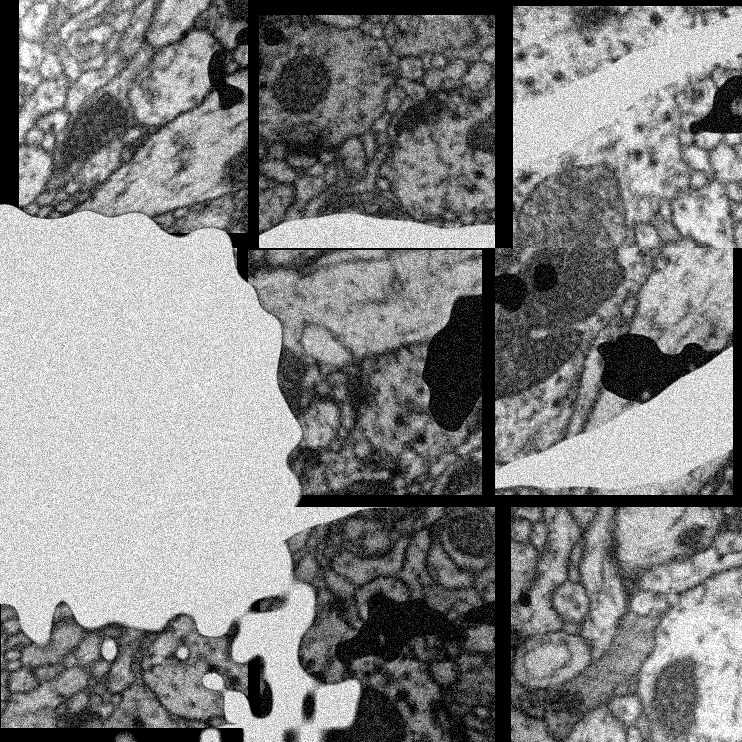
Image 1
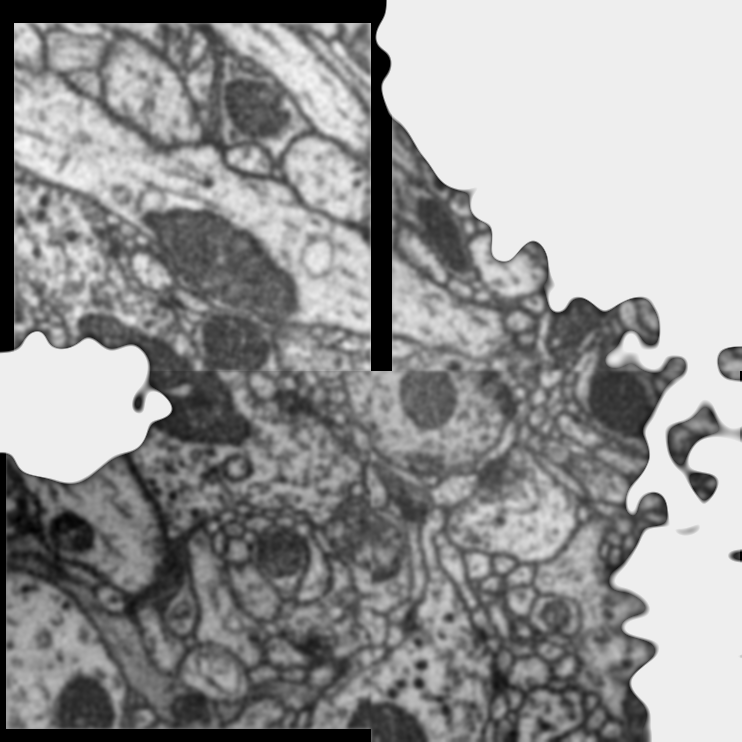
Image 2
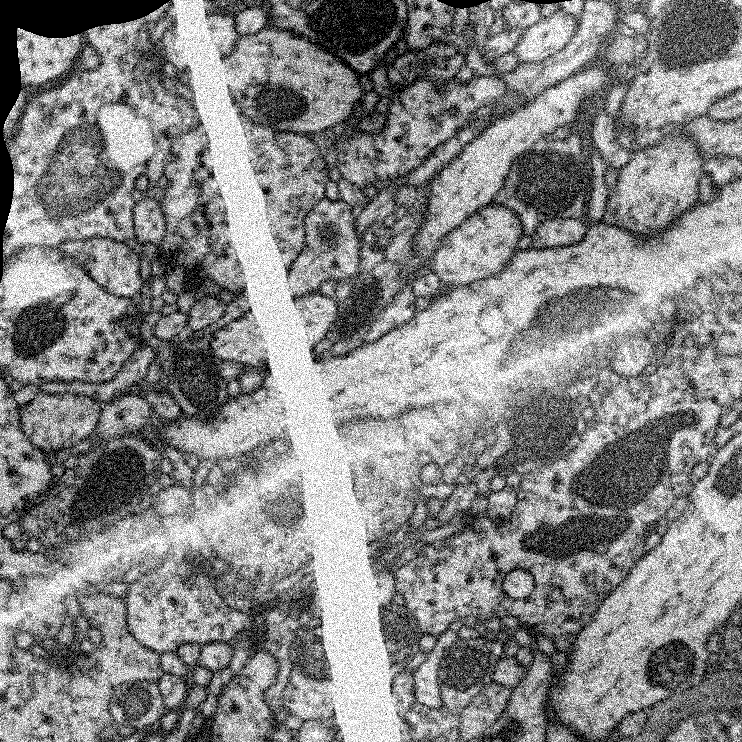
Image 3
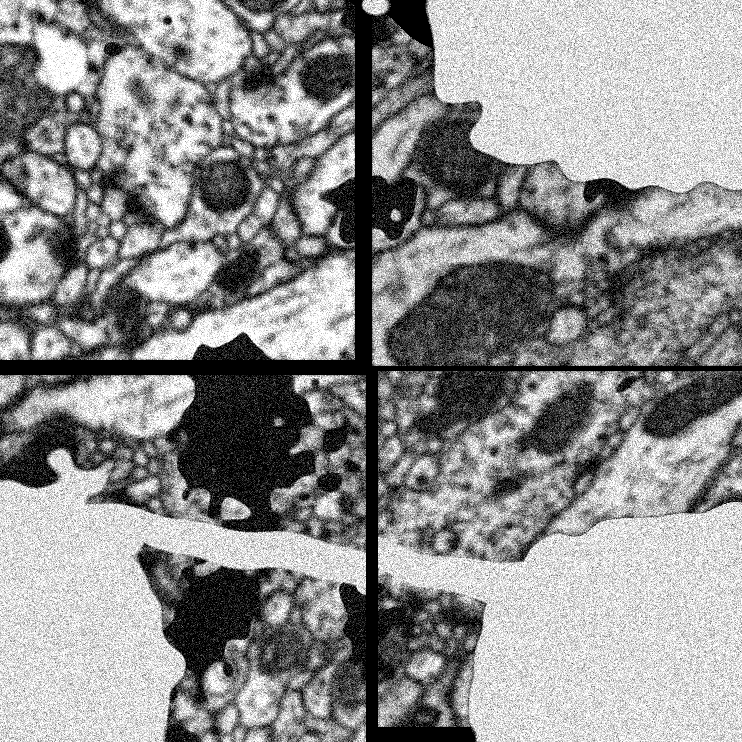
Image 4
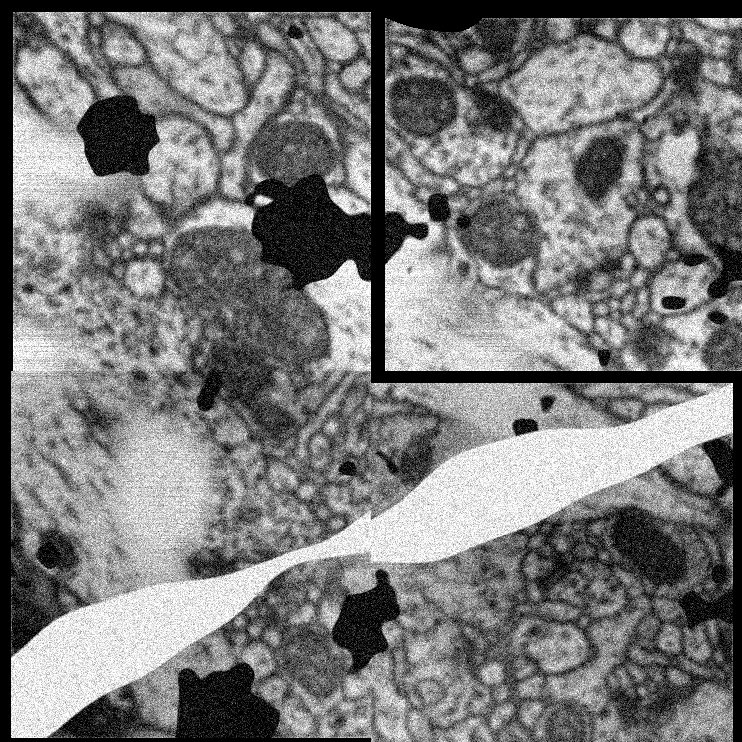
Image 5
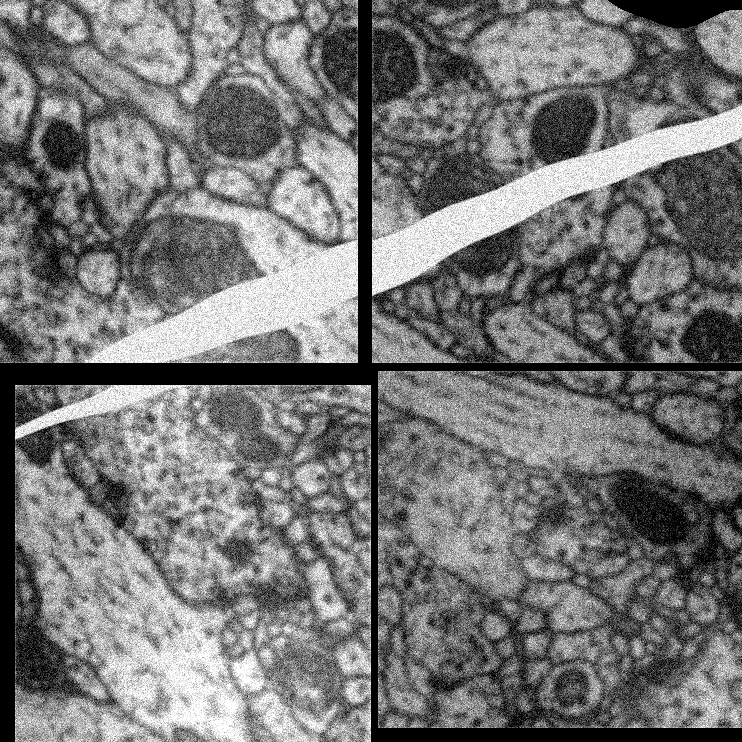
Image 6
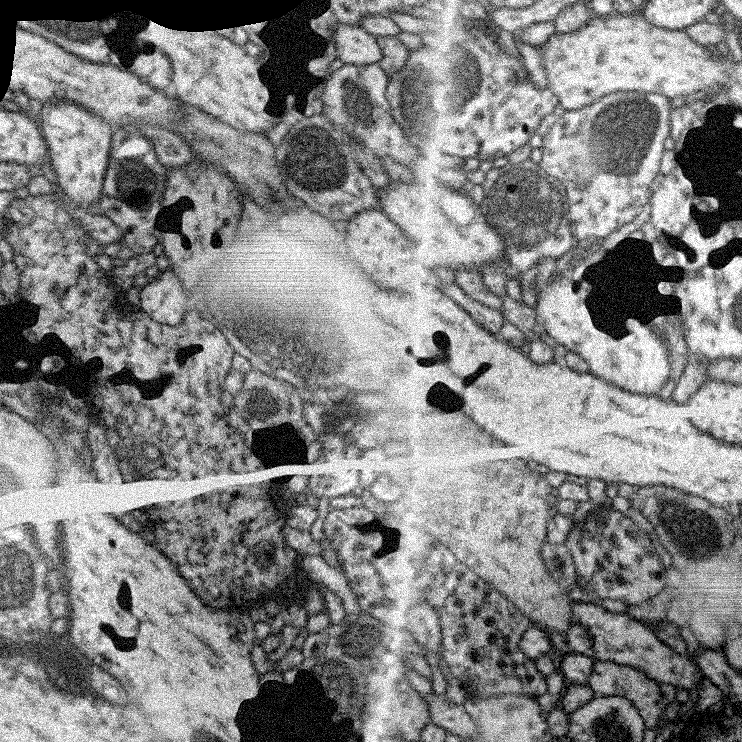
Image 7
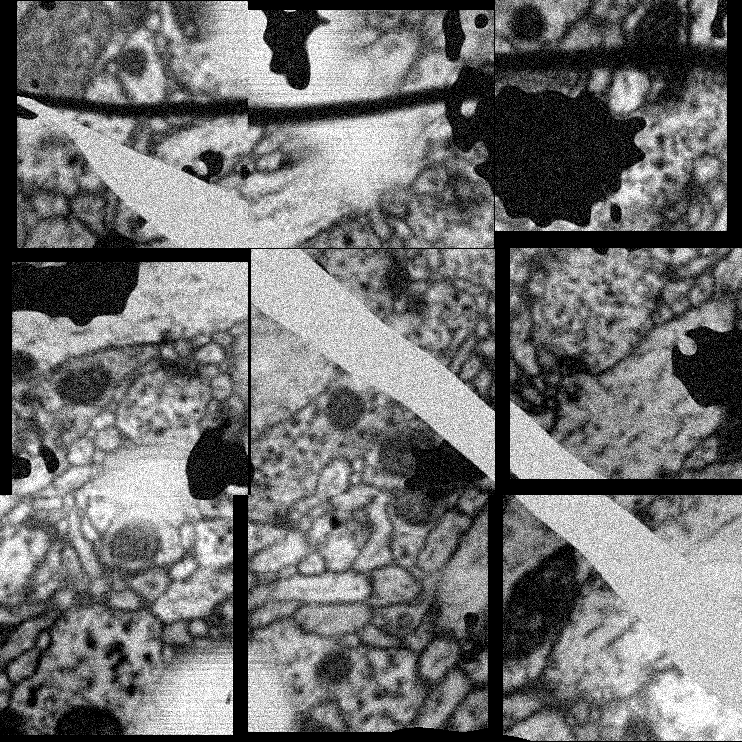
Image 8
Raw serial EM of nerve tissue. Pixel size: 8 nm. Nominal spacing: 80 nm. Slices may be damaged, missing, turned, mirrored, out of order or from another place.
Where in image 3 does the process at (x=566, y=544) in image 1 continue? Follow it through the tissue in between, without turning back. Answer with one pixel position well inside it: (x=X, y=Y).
(x=515, y=740)

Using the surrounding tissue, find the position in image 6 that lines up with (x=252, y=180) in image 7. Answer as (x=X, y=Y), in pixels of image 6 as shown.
(x=179, y=146)

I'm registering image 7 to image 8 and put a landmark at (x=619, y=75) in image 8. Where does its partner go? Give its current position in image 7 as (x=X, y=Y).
(x=170, y=290)

